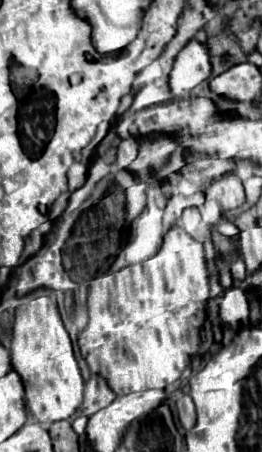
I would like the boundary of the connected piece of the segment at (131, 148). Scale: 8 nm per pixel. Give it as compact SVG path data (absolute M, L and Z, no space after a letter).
M132 140L120 142L120 146L118 146L118 160L116 160L118 166L126 168L136 158L136 152L138 152L138 144L134 144Z

